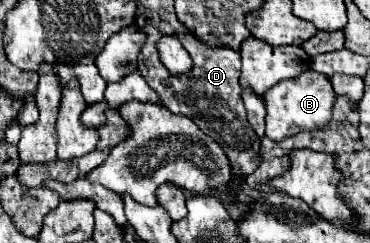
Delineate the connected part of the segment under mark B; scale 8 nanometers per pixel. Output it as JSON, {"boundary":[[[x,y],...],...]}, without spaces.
{"boundary":[[[309,69],[295,79],[285,79],[277,83],[273,89],[269,89],[265,93],[265,103],[267,103],[267,133],[265,135],[269,139],[281,141],[301,131],[325,127],[329,123],[331,109],[335,103],[335,91],[327,75]]]}

